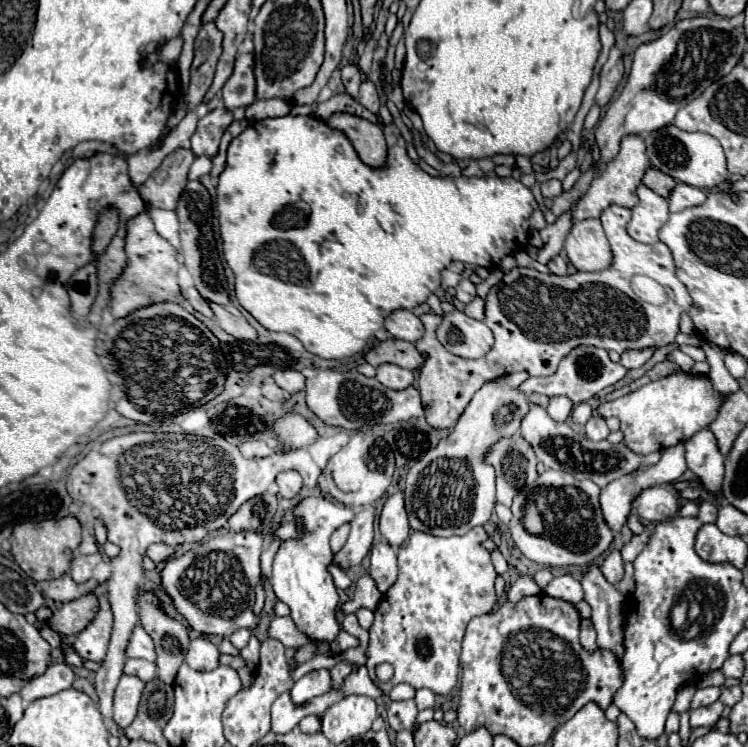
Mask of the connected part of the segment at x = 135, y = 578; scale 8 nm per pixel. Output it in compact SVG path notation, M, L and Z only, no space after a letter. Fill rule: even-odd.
M132 432L132 434L124 434L124 436L116 436L116 438L110 438L110 440L106 440L106 442L102 442L98 448L94 448L88 456L84 456L74 468L72 468L72 472L70 472L70 476L68 476L68 494L74 498L74 500L78 500L78 502L82 502L82 504L88 504L88 506L92 506L92 508L96 508L98 510L98 518L104 522L104 526L106 526L106 530L108 530L108 542L112 542L112 544L116 544L116 546L120 546L120 554L116 556L116 558L112 558L110 560L110 566L112 566L112 574L110 574L110 578L108 578L108 582L106 582L106 598L108 598L108 602L110 602L110 610L112 610L112 616L114 616L114 626L112 626L112 638L110 638L110 644L108 644L108 652L106 652L106 658L102 660L102 664L100 664L100 668L96 670L96 678L94 678L94 686L96 686L96 694L98 694L98 698L100 698L100 712L102 712L102 716L104 718L112 718L112 698L114 698L114 690L116 690L116 684L118 684L118 680L120 680L120 676L122 676L122 668L124 668L124 662L126 662L126 646L128 646L128 640L130 640L130 636L132 636L132 632L134 632L134 626L136 626L136 622L138 622L138 612L136 612L136 590L138 590L138 586L140 586L140 582L142 582L142 578L144 578L144 568L142 568L142 558L144 558L144 554L146 554L146 548L150 546L150 544L154 544L154 542L166 542L166 544L170 544L170 546L176 546L176 544L198 544L198 542L202 542L206 536L210 536L210 534L214 534L216 530L220 530L220 528L224 528L226 526L226 522L228 522L228 518L234 514L234 512L238 512L238 508L246 502L246 500L250 500L250 498L254 498L254 496L260 496L260 494L264 494L266 490L268 490L268 486L274 482L274 478L276 478L276 474L278 472L282 472L284 468L294 468L294 470L298 470L300 474L302 474L302 478L304 478L304 484L306 486L310 486L310 488L314 488L316 484L318 484L318 476L322 474L322 470L316 466L316 462L312 460L312 456L310 456L310 452L306 450L306 448L300 448L300 450L296 450L296 452L286 452L286 454L272 454L274 450L274 445L278 446L278 443L269 443L265 446L262 446L259 456L262 454L266 454L262 456L262 458L252 458L252 460L248 460L248 458L244 458L242 454L240 454L240 446L242 444L230 444L230 442L226 442L226 440L212 440L212 438L202 438L202 436L194 436L194 434L172 434L172 432L168 432L168 434L164 434L164 432Z

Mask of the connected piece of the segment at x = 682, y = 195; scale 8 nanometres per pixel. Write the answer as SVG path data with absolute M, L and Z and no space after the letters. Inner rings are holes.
M678 182L676 184L676 192L672 192L672 196L668 198L668 204L670 204L670 212L680 212L684 208L690 208L690 206L698 206L706 200L706 192L696 188L696 186L688 186L684 182Z

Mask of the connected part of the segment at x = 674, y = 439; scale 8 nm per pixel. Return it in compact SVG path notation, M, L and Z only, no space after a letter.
M676 372L666 378L654 380L628 396L622 396L612 402L604 402L598 412L604 418L616 416L624 432L624 444L638 454L650 454L654 450L664 450L676 446L678 442L686 442L696 432L708 428L716 416L720 406L726 402L726 394L714 390L712 380L708 376L692 376L686 372Z

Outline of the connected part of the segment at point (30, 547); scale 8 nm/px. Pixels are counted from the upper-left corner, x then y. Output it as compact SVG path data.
M68 516L62 520L42 520L42 522L28 522L16 526L12 534L12 556L16 564L34 580L54 580L60 578L72 560L74 548L78 548L82 538L82 526L76 518Z

